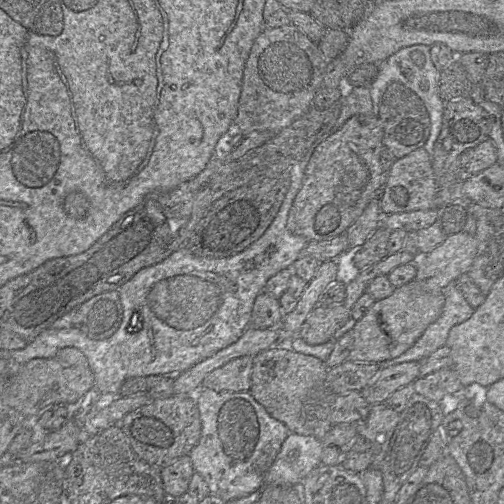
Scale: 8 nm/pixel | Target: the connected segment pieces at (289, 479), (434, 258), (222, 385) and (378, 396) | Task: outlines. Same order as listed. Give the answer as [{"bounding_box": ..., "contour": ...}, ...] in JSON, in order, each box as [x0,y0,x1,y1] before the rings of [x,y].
[{"bounding_box":[264,433,321,486],"contour":[[[290,433],[264,476],[264,485],[294,486],[321,464],[321,441]]]},{"bounding_box":[415,231,477,290],"contour":[[[460,231],[447,235],[445,240],[427,254],[420,254],[415,262],[418,280],[430,290],[442,290],[451,282],[468,273],[477,253],[474,235]]]},{"bounding_box":[202,356,253,391],"contour":[[[244,356],[231,360],[209,373],[203,380],[202,387],[214,391],[249,391],[253,361],[253,356]]]},{"bounding_box":[360,362,420,404],"contour":[[[405,362],[380,370],[376,378],[360,391],[370,404],[381,404],[397,390],[410,387],[420,377],[420,362]]]}]

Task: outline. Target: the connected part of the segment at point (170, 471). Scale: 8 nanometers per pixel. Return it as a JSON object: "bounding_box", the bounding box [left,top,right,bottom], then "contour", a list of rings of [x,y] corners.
{"bounding_box":[160,456,195,499],"contour":[[[183,456],[160,469],[163,488],[169,499],[176,499],[188,491],[195,470],[189,456]]]}

